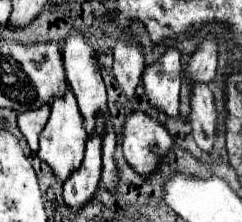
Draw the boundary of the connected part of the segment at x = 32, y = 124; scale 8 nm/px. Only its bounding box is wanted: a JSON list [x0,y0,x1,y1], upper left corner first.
[17,105,49,153]

